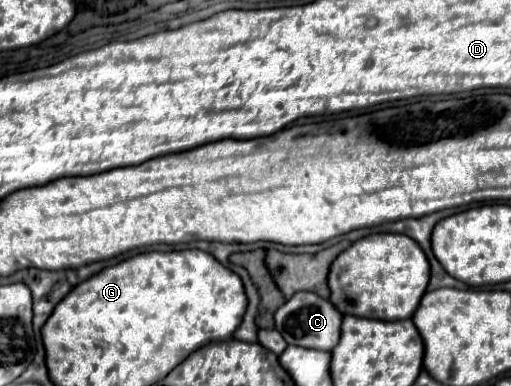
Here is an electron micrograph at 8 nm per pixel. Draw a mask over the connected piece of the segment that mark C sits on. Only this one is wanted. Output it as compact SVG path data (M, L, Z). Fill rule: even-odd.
M300 291L276 311L274 319L276 319L276 329L286 339L286 343L308 347L308 349L332 351L340 339L340 331L342 331L340 325L344 315L328 299L322 299L316 293Z

